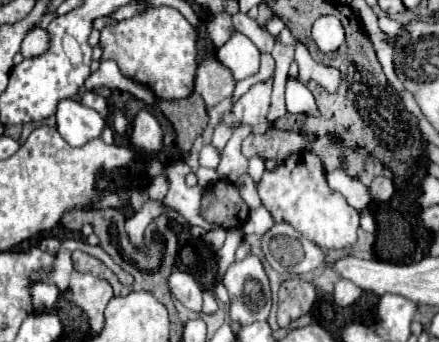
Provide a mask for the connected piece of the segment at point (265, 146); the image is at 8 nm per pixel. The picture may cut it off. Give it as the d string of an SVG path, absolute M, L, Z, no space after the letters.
M271 126L265 134L249 134L243 140L243 154L247 158L261 154L269 160L283 160L289 154L305 150L309 144L309 136L291 132L291 130L277 130Z

